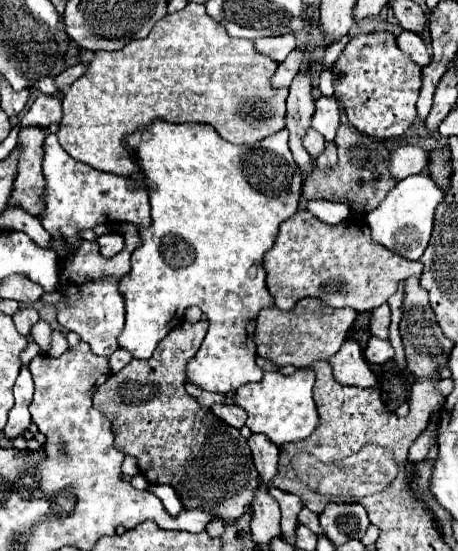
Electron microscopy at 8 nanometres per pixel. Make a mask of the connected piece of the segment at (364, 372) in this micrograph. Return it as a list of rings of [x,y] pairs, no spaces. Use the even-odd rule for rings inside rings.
[[[346,341],[336,355],[328,359],[334,371],[334,379],[342,385],[354,385],[354,387],[374,387],[376,377],[364,361],[364,353],[356,341]]]

